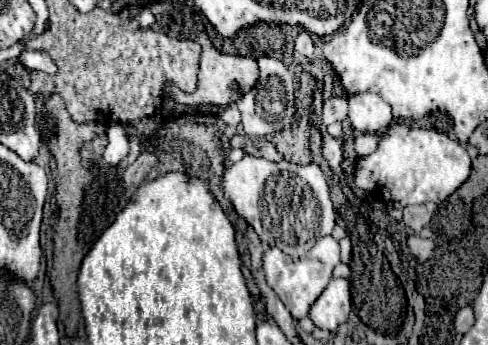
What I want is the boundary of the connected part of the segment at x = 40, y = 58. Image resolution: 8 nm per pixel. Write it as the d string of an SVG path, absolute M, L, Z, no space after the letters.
M28 50L28 52L22 52L18 56L18 62L22 66L26 66L28 70L42 70L42 72L50 72L50 74L56 72L56 64L52 62L52 58L44 50Z

